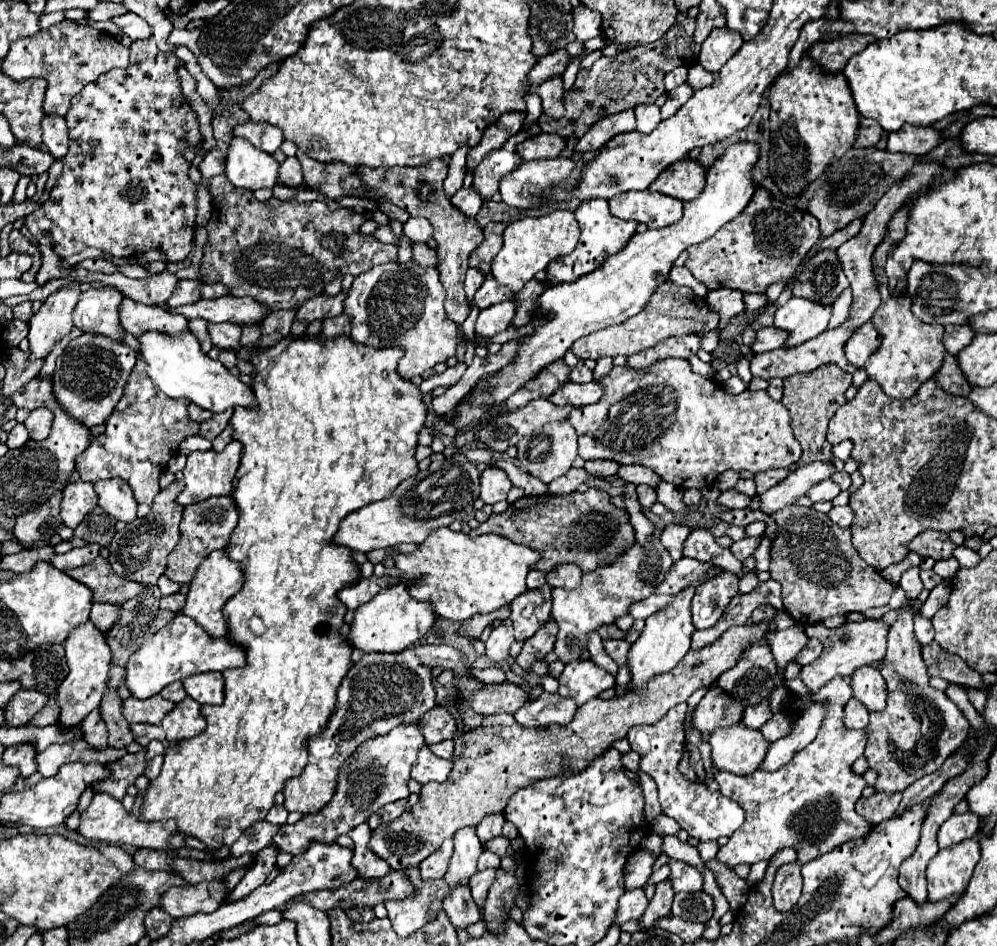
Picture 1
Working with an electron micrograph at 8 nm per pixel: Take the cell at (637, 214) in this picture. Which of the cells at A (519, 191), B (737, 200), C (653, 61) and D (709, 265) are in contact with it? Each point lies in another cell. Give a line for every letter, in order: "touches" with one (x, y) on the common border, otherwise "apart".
A: apart
B: touches (672, 223)
C: apart
D: apart

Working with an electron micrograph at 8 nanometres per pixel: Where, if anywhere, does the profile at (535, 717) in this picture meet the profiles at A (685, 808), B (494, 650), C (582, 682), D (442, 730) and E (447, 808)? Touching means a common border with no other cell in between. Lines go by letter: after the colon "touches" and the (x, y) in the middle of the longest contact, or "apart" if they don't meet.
A: apart
B: apart
C: touches (569, 697)
D: apart
E: touches (547, 725)

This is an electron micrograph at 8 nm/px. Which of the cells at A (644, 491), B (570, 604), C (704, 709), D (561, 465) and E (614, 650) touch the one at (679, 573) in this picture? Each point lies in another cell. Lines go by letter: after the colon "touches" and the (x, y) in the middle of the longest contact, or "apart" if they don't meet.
A: apart
B: touches (664, 577)
C: apart
D: apart
E: apart

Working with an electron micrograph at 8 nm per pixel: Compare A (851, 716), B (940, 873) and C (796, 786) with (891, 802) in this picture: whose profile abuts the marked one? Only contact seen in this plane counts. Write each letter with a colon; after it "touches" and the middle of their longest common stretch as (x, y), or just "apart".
A: apart
B: apart
C: touches (861, 814)

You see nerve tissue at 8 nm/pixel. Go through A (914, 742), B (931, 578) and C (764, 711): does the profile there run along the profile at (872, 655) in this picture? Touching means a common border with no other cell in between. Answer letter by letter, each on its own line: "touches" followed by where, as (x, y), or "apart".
A: touches (886, 644)
B: apart
C: apart

